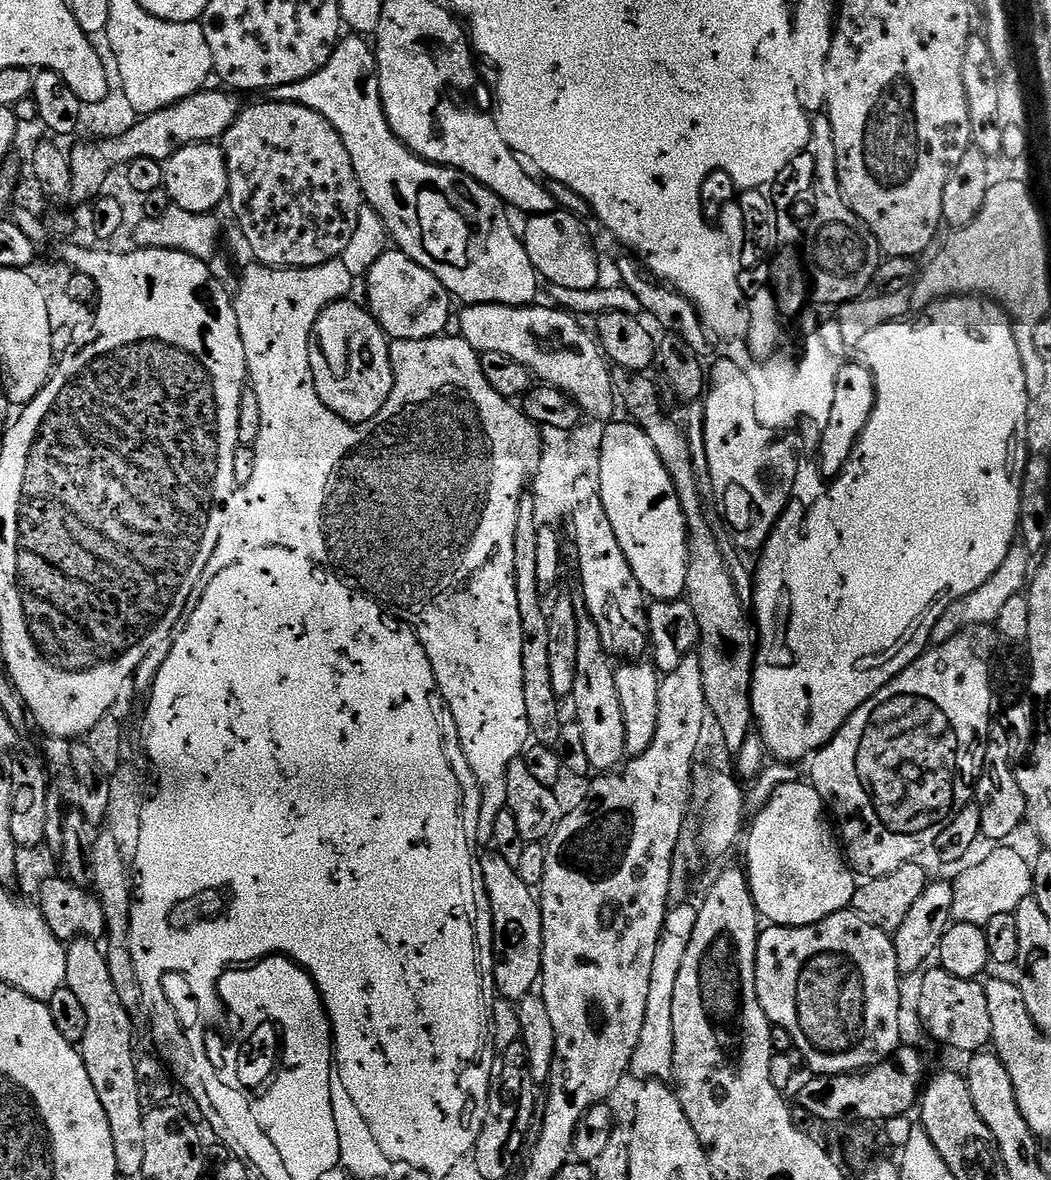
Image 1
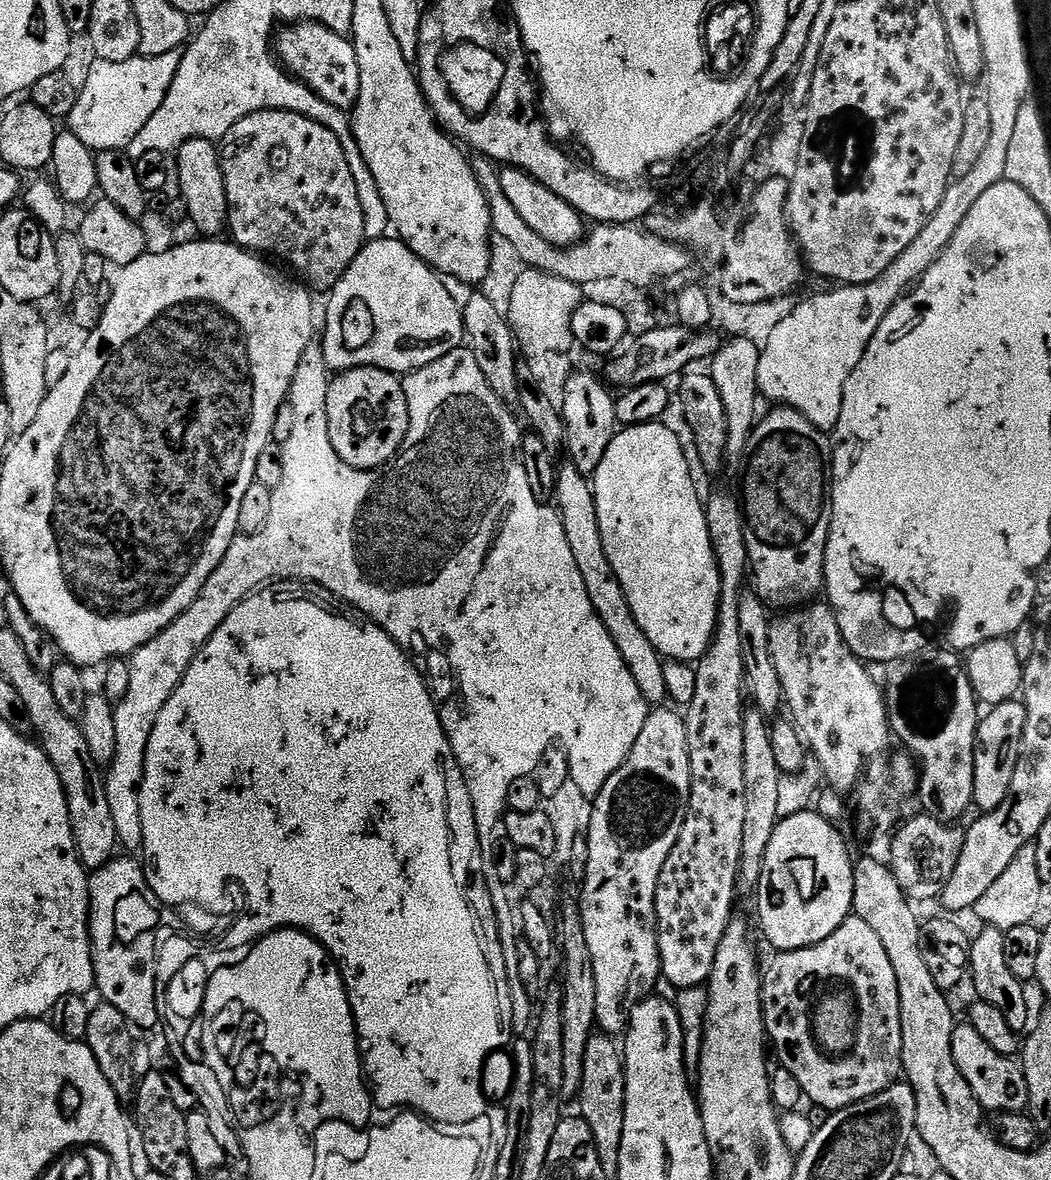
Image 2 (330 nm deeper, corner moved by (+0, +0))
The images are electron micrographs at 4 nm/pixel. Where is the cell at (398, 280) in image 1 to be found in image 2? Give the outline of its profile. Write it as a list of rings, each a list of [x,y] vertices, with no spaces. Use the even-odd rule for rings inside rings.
[[[399,238],[369,240],[350,262],[346,274],[330,289],[328,313],[324,316],[324,364],[333,373],[355,368],[381,368],[387,372],[416,372],[430,362],[438,362],[446,354],[465,343],[464,314],[461,301],[452,297],[445,281],[422,258],[418,258]]]

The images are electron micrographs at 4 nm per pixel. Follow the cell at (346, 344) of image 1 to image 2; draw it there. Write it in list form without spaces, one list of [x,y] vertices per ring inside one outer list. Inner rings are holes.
[[[355,368],[331,377],[326,394],[330,442],[344,464],[363,472],[383,469],[404,447],[410,414],[401,377],[381,368]]]

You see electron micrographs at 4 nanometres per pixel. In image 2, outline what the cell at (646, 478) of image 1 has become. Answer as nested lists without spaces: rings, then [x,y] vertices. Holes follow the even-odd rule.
[[[664,422],[634,425],[617,431],[598,470],[594,473],[594,491],[598,526],[602,534],[602,546],[606,546],[606,558],[610,558],[612,572],[618,578],[618,582],[630,602],[630,610],[634,614],[638,626],[642,626],[642,634],[646,634],[646,638],[650,638],[650,642],[656,647],[656,651],[660,653],[661,657],[667,658],[669,661],[699,662],[708,653],[708,647],[712,644],[712,635],[716,632],[716,619],[720,613],[720,571],[710,542],[710,530],[706,526],[705,501],[702,496],[700,500],[700,492],[696,489],[695,482],[692,481],[692,468],[688,465],[688,456],[684,453],[679,438],[664,425]]]

